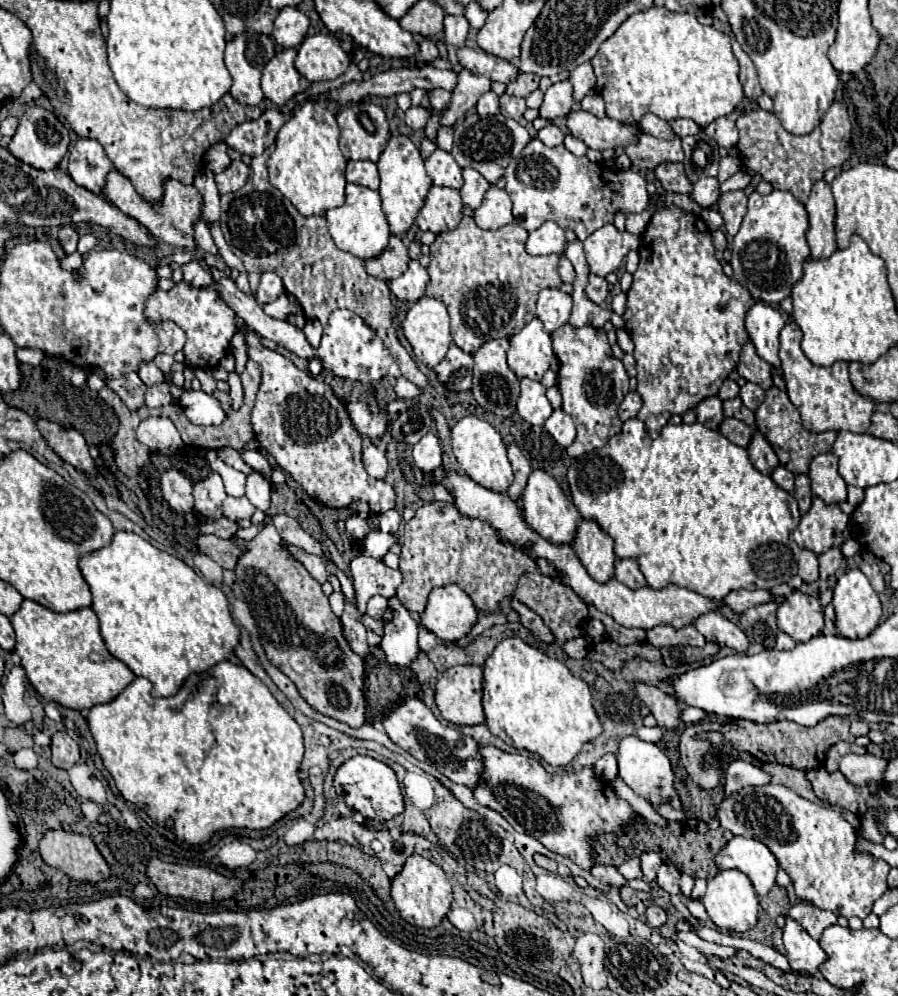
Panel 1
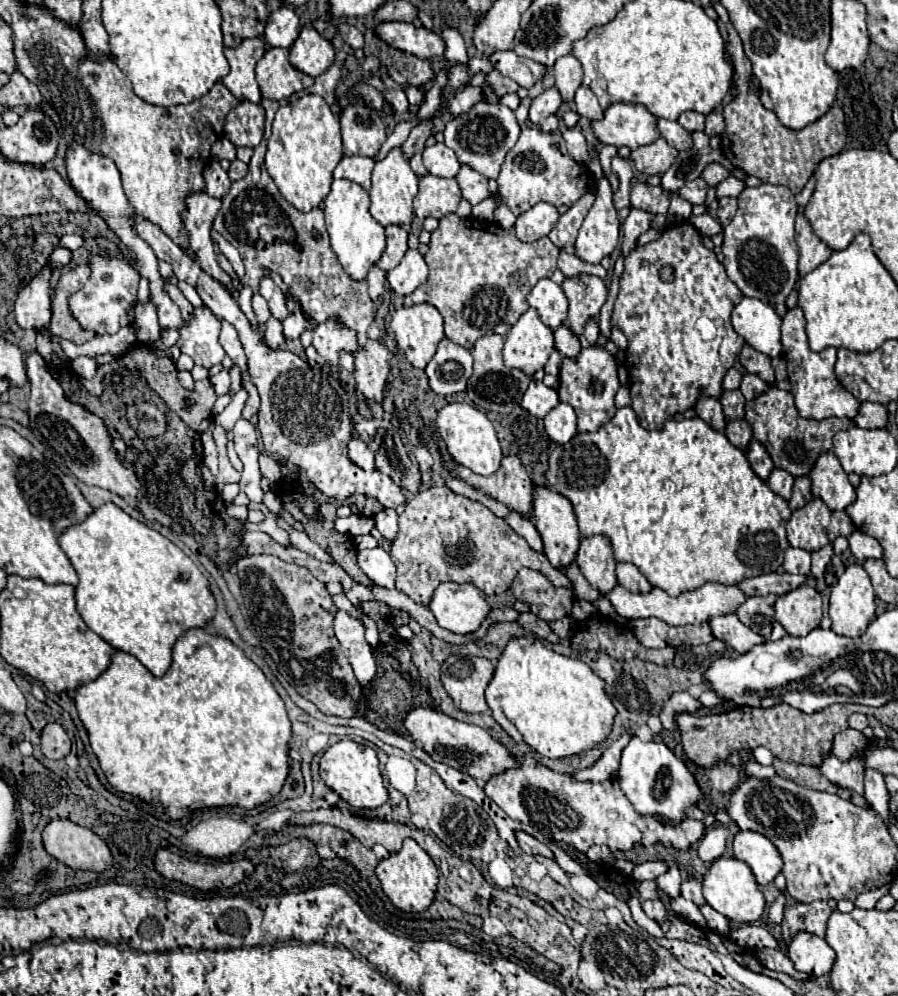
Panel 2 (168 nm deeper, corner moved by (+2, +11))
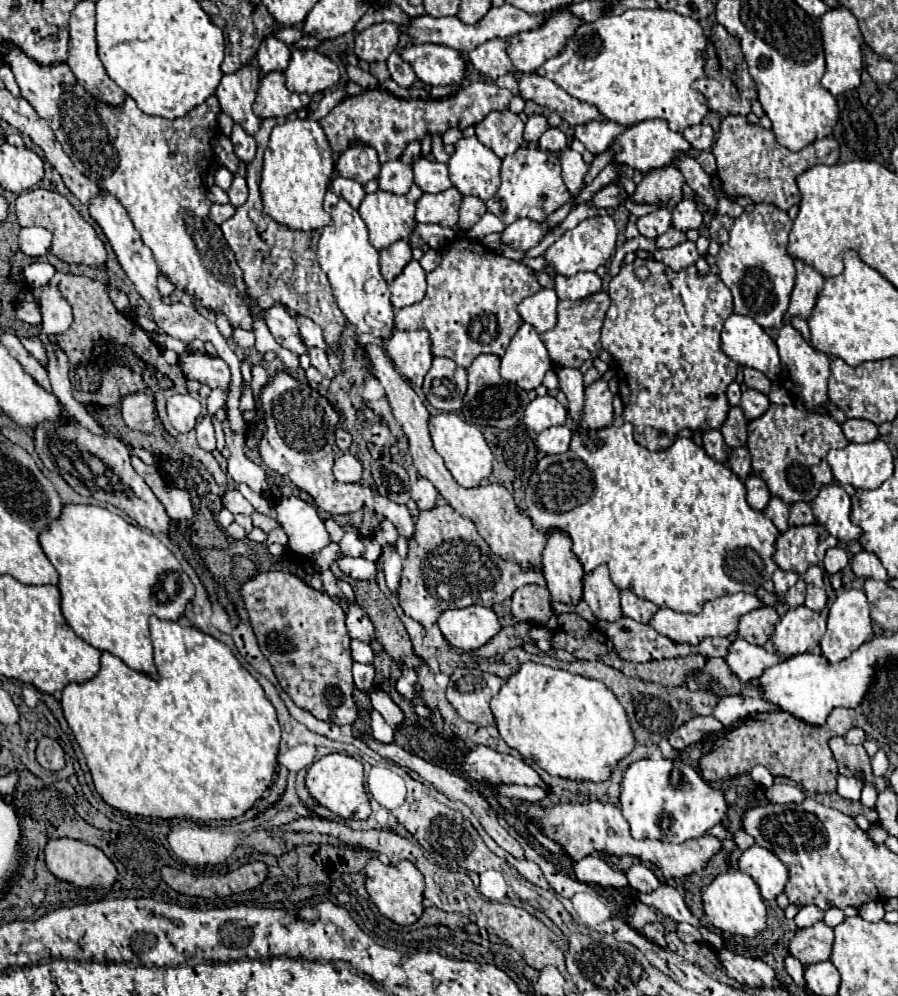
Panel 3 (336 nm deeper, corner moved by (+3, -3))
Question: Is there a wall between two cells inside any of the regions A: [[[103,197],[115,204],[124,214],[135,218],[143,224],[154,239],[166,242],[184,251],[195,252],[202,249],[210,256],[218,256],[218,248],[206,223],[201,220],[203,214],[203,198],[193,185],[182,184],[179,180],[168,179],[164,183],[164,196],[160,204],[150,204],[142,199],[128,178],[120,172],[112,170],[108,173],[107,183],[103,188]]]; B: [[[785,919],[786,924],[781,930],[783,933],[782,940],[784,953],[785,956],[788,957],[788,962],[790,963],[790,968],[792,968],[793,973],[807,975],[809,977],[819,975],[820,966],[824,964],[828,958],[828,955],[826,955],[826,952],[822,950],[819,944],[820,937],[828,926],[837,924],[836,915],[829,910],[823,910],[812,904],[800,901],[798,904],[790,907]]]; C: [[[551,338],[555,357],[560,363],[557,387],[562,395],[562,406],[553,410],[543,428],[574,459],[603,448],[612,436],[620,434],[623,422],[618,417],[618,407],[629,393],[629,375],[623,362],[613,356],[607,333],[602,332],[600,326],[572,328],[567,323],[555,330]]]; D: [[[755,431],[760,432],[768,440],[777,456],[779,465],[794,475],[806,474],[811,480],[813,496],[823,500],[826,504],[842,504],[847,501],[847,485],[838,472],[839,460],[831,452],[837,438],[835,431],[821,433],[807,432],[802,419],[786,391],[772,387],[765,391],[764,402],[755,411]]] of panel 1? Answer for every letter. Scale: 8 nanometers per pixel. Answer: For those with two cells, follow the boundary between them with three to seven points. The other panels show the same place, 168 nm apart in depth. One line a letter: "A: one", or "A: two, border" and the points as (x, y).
A: two, border (200, 220), (193, 227), (195, 243), (199, 247)
B: two, border (787, 918), (794, 919), (818, 941)
C: two, border (560, 409), (571, 418), (576, 431), (576, 435), (567, 449)
D: two, border (830, 451), (816, 455), (809, 462), (807, 475)

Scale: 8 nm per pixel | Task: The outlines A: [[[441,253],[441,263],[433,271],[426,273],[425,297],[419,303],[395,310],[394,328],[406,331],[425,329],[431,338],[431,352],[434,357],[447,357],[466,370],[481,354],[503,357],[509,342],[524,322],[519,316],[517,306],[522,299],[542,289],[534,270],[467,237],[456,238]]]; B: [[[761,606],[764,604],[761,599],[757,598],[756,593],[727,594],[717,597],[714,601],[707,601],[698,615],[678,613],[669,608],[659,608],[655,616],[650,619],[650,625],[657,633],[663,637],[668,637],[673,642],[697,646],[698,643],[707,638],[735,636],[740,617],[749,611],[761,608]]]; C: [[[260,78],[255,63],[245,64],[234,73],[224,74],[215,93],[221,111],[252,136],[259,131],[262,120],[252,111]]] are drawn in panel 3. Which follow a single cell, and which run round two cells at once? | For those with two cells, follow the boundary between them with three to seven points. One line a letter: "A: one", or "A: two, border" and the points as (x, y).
A: one
B: one
C: one

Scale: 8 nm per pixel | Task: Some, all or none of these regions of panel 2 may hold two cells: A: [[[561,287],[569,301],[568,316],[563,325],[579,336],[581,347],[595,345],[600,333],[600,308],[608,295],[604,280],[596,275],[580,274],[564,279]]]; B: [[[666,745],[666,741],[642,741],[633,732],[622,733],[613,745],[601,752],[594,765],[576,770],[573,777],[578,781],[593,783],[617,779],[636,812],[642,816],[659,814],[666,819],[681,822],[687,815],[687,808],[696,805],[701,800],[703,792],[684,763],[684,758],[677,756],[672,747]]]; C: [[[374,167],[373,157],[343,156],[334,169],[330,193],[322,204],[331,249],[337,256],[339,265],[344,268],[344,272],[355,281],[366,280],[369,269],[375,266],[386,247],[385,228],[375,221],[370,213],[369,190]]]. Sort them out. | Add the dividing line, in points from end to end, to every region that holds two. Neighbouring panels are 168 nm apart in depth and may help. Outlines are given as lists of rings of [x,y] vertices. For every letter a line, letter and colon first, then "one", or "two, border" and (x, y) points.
A: two, border (597, 316), (591, 316), (584, 323), (579, 335)
B: two, border (634, 734), (620, 753), (617, 778)
C: two, border (334, 180), (338, 178), (353, 180), (368, 190)

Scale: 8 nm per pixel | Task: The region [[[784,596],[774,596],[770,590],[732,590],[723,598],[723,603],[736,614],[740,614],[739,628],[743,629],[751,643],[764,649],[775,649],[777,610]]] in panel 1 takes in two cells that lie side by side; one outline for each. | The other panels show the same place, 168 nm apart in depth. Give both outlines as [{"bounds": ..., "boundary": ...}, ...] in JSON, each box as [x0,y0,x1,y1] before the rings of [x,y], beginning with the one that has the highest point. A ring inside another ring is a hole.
[{"bounds":[723,590,785,614],"boundary":[[[732,590],[723,598],[723,603],[736,614],[742,614],[748,608],[766,604],[767,602],[782,603],[785,601],[784,596],[774,596],[770,590]]]},{"bounds":[739,602,779,649],"boundary":[[[767,602],[748,608],[740,614],[739,628],[743,629],[751,643],[760,644],[764,649],[775,649],[777,627],[777,610],[779,603]]]}]

